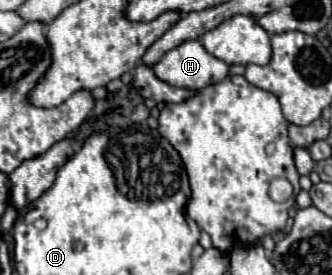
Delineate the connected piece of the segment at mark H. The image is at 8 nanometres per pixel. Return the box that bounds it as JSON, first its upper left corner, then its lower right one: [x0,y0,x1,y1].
[152,40,228,90]

